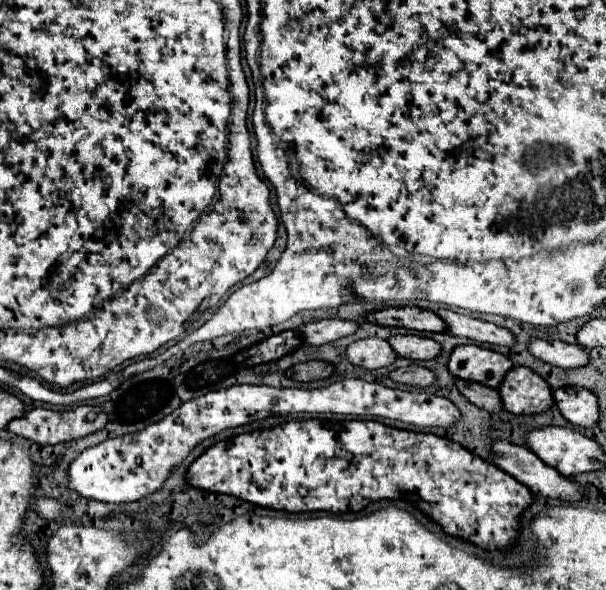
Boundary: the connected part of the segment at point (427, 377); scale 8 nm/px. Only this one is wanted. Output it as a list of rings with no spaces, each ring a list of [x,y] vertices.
[[[408,366],[408,368],[398,368],[390,374],[390,378],[398,384],[406,384],[406,386],[420,386],[420,388],[426,388],[430,384],[436,382],[436,376],[432,370],[424,368],[424,366]]]

